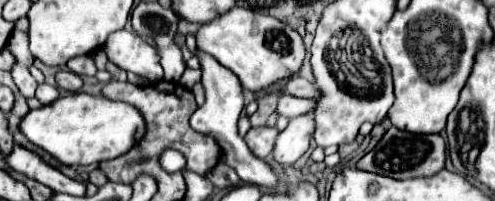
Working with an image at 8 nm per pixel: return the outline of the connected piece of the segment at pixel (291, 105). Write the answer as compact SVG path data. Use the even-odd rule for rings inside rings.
M284 93L279 99L277 112L289 119L312 112L316 107L315 99L297 98Z

